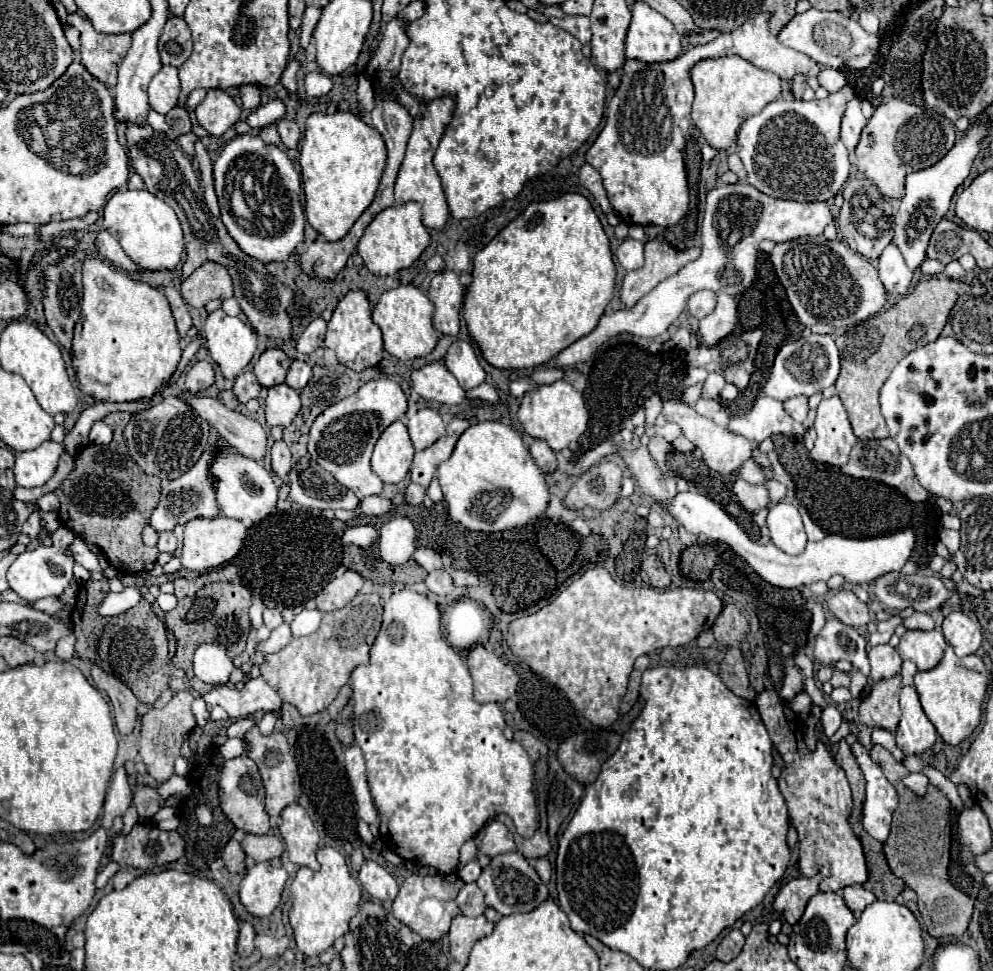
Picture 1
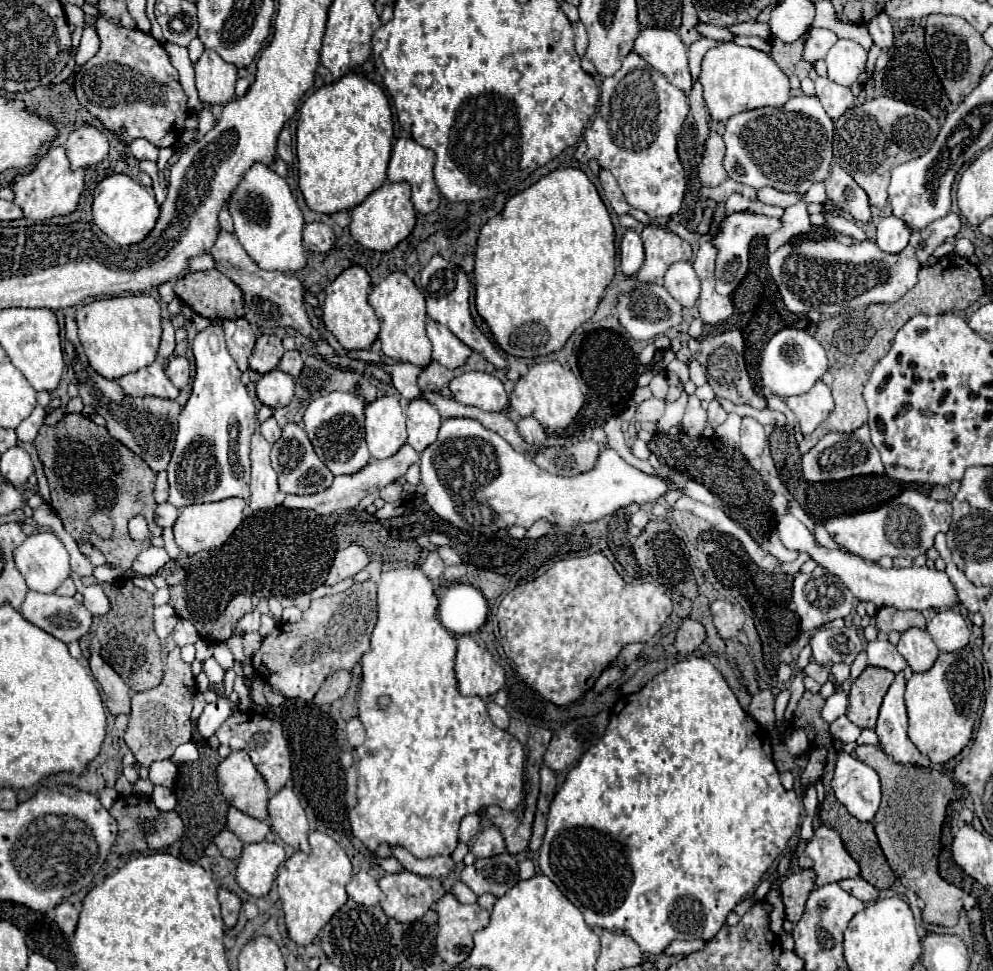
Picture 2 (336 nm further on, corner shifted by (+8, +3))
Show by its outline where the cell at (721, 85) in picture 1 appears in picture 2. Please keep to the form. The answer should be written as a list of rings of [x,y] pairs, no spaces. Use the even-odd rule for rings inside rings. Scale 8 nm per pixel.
[[[723,43],[705,53],[699,83],[703,85],[703,97],[713,121],[727,121],[737,113],[757,107],[781,107],[789,99],[791,91],[787,75],[767,53],[733,43]]]

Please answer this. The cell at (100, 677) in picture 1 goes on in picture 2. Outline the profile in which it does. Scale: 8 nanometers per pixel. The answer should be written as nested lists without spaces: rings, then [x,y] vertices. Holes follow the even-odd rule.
[[[97,653],[89,657],[89,667],[93,671],[93,677],[99,681],[103,689],[105,705],[111,711],[111,715],[121,715],[121,713],[129,715],[131,697],[129,697],[129,687],[125,685],[125,681]]]

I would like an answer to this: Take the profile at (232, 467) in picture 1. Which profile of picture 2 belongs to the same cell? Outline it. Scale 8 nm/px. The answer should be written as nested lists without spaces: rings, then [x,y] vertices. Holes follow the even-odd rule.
[[[209,325],[193,339],[197,375],[193,393],[179,415],[179,431],[169,475],[169,503],[183,509],[193,503],[223,501],[229,497],[249,499],[249,441],[257,425],[255,403],[241,383],[241,371],[225,345],[221,325]]]

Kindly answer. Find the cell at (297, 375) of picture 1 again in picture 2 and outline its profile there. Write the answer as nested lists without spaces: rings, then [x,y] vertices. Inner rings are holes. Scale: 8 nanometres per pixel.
[[[285,351],[285,355],[281,357],[281,363],[279,363],[279,369],[289,373],[293,379],[299,377],[301,369],[303,369],[303,359],[301,359],[301,353],[299,351]]]

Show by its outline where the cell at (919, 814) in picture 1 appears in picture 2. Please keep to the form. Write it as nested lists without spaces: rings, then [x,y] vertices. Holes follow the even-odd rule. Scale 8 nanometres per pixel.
[[[859,745],[855,753],[863,763],[873,767],[881,777],[883,801],[873,819],[873,827],[879,845],[891,869],[897,873],[899,881],[925,901],[923,923],[945,925],[945,927],[957,925],[959,913],[963,909],[963,891],[943,881],[938,871],[941,825],[949,801],[957,797],[953,781],[947,775],[929,767],[895,763],[881,747],[875,745]]]

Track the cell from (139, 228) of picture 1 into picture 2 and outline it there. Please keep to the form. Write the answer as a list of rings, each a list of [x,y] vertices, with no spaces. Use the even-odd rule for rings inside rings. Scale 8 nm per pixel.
[[[111,175],[97,185],[93,199],[93,223],[117,245],[141,243],[153,231],[157,219],[159,207],[155,203],[155,195],[135,183],[129,175]]]

